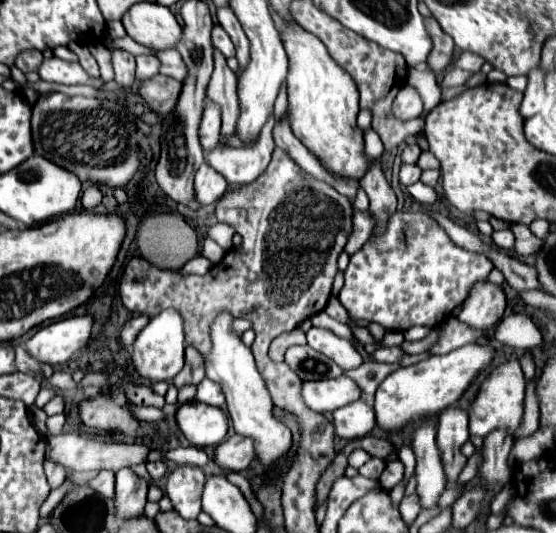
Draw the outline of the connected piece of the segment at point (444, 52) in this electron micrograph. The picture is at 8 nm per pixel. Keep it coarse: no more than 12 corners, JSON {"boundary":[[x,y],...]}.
{"boundary":[[433,17],[425,21],[433,49],[427,63],[445,71],[451,63],[453,39]]}

